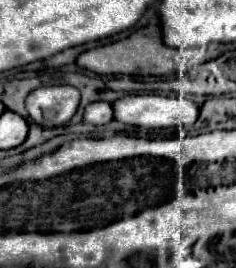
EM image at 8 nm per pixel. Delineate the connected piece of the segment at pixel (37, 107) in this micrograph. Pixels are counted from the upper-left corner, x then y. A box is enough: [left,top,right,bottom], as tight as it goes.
[26,86,80,126]

